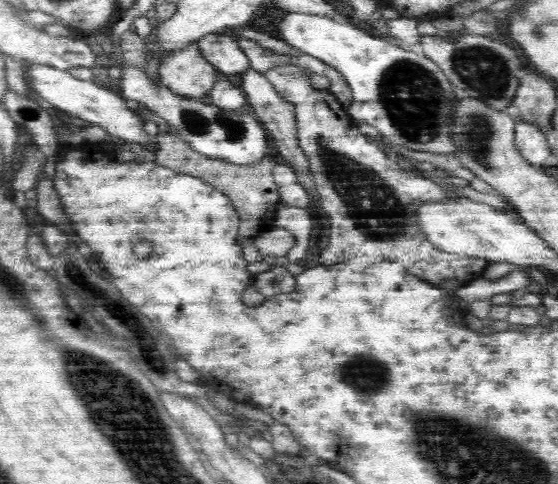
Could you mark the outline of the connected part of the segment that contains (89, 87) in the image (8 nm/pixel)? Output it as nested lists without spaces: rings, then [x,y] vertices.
[[[30,64],[32,88],[56,109],[67,112],[72,120],[81,118],[103,127],[109,136],[127,143],[137,144],[154,156],[161,148],[161,136],[148,134],[143,128],[145,121],[135,106],[129,104],[111,85],[97,85],[93,80],[73,76],[70,71],[60,71],[48,66]]]

